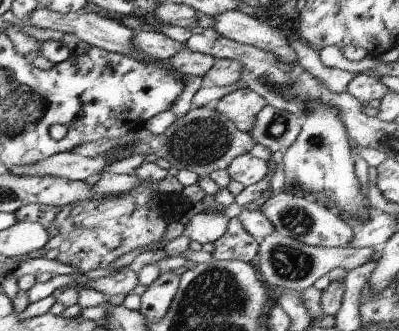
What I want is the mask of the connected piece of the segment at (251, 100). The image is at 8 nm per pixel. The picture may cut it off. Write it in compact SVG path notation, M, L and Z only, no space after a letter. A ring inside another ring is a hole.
M240 89L222 96L210 104L216 112L222 113L243 133L253 126L255 116L267 102L250 89Z

